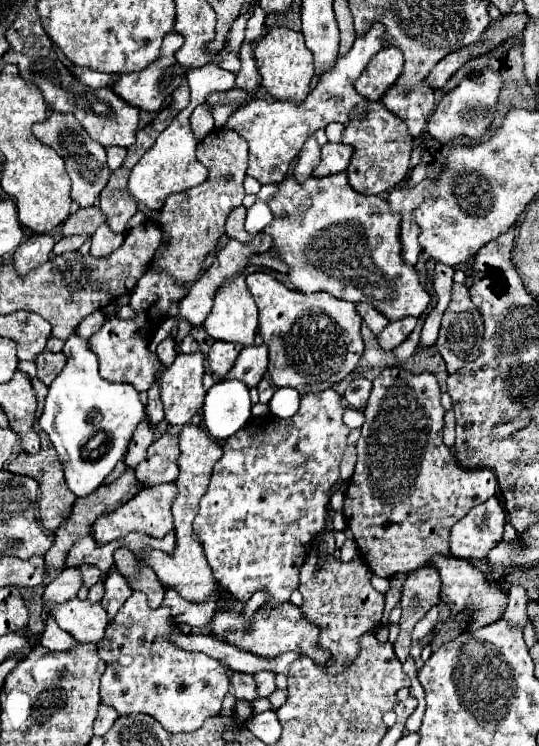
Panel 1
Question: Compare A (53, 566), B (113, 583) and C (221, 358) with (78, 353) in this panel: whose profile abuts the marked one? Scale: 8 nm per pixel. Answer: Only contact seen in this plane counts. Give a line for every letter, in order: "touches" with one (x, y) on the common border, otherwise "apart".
A: touches (86, 495)
B: apart
C: apart

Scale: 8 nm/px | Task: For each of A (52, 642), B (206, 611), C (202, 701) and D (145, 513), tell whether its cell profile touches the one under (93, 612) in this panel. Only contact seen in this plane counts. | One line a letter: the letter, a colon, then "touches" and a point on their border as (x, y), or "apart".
A: touches (61, 627)
B: apart
C: touches (104, 634)
D: apart

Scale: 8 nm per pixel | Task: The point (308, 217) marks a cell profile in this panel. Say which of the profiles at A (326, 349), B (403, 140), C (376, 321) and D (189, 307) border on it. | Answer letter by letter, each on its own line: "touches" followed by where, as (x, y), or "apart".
A: touches (327, 293)
B: touches (355, 190)
C: touches (375, 308)
D: touches (271, 237)

